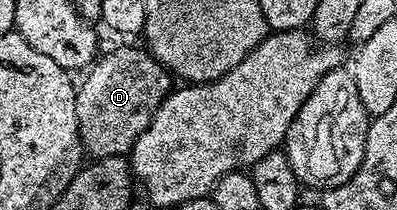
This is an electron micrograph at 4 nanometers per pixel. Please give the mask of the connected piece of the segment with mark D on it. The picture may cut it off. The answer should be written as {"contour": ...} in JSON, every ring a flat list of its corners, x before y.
{"contour":[[122,45,105,53,85,70,86,78,76,89,78,134,90,159,129,154,134,140,152,123,154,112,172,89,171,74,145,48]]}

